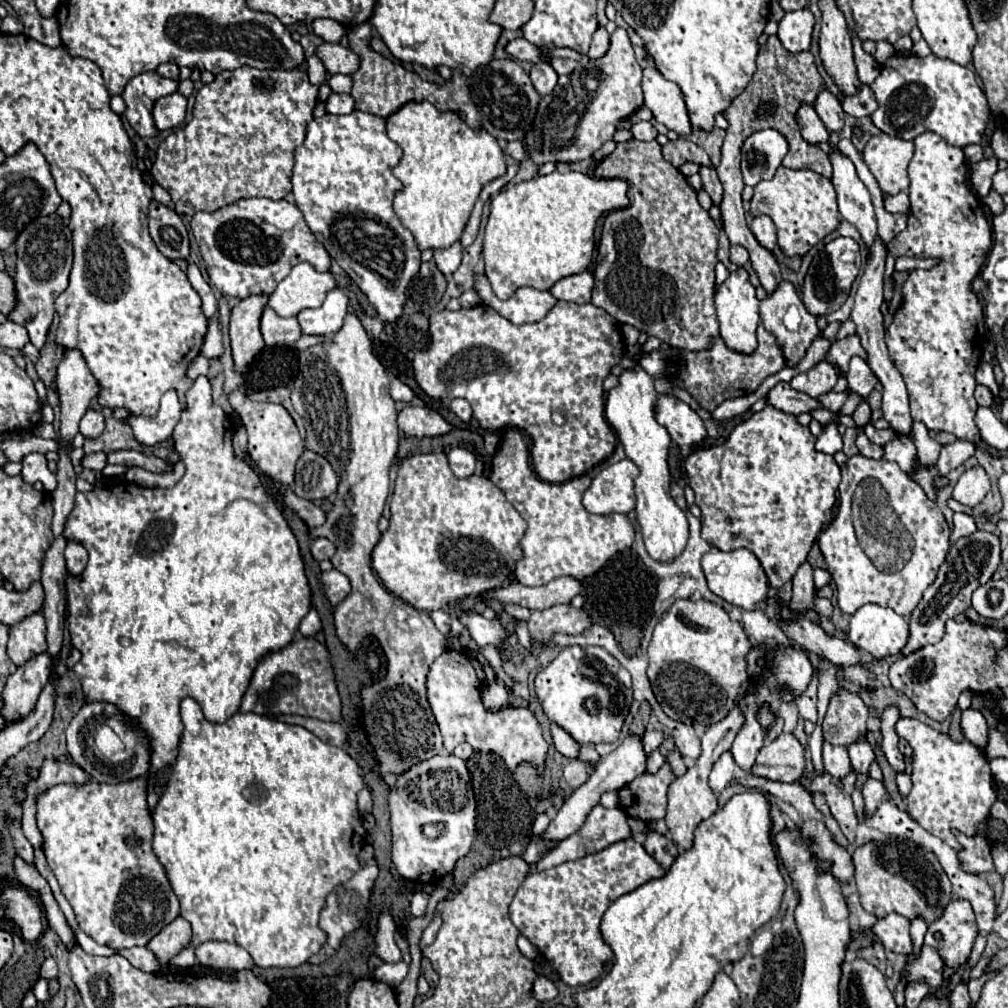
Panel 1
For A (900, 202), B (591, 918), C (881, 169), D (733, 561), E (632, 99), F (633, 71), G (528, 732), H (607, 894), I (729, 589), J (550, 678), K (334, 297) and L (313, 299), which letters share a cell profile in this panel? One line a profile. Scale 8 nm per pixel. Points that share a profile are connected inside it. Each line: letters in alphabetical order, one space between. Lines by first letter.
A
B H
C
D I
E F
G
J
K
L

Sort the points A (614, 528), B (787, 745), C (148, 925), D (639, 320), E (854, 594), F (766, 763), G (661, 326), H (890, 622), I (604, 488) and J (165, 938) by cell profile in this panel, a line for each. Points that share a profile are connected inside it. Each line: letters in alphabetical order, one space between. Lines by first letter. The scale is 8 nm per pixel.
A
B F
C
D G
E
H
I
J

